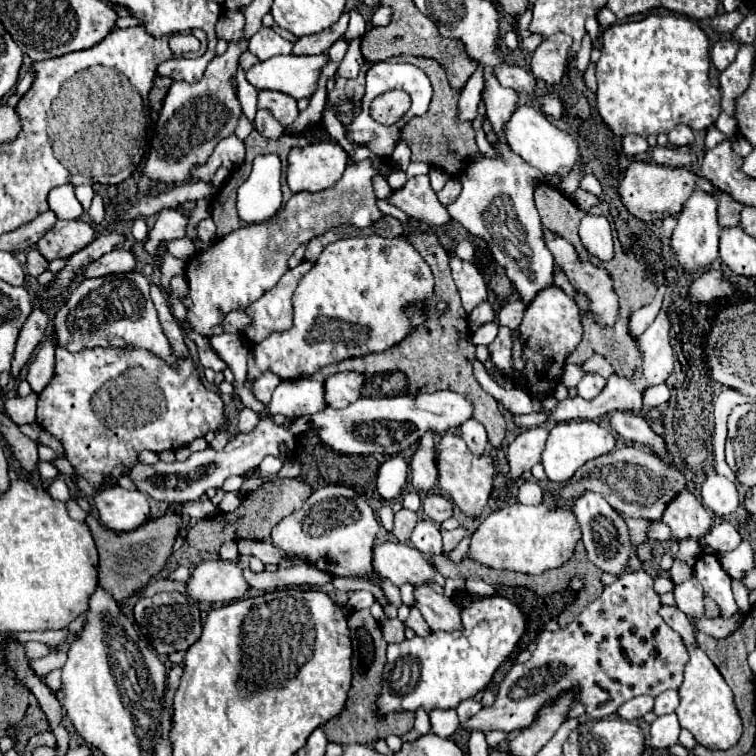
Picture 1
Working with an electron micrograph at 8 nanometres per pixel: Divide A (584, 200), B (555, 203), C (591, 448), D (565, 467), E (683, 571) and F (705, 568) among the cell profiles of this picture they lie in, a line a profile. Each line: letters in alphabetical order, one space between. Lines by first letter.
A
B
C D
E
F

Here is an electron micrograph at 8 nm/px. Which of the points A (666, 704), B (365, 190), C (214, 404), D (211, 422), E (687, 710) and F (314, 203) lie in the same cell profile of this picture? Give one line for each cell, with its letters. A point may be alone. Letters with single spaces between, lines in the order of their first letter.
A
B F
C D
E

